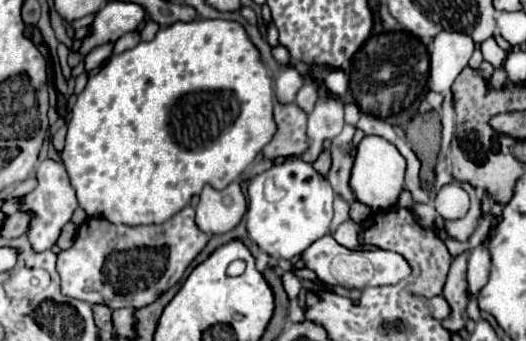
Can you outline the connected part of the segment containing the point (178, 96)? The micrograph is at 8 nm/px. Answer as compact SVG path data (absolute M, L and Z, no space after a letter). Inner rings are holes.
M194 19L194 21L176 21L168 27L162 27L152 41L142 41L134 49L124 51L120 55L112 55L108 63L88 79L86 89L78 95L74 107L70 111L67 124L66 147L60 155L72 187L76 189L76 197L80 207L90 217L102 217L110 223L124 225L160 225L174 217L186 203L190 203L192 195L200 193L204 185L212 185L214 189L226 189L232 181L236 181L242 171L254 161L254 157L262 151L262 147L274 137L274 97L272 97L272 77L268 67L260 59L260 51L250 41L248 33L238 21L224 19Z

